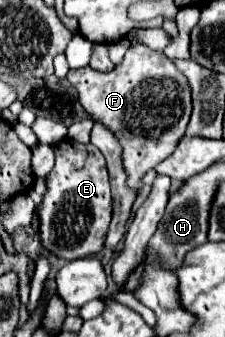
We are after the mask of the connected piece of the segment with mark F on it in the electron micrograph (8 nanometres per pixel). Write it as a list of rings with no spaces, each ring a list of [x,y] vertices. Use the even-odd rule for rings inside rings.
[[[132,44],[124,60],[118,66],[114,66],[114,70],[104,74],[92,70],[90,66],[84,66],[82,70],[70,70],[68,80],[78,90],[80,104],[92,116],[92,120],[104,124],[108,130],[116,134],[122,146],[122,166],[128,176],[126,184],[138,194],[142,190],[144,174],[152,170],[156,164],[160,164],[164,158],[168,158],[186,132],[192,114],[192,88],[188,84],[188,78],[176,70],[176,66],[164,56],[164,52],[156,52],[140,44]]]

